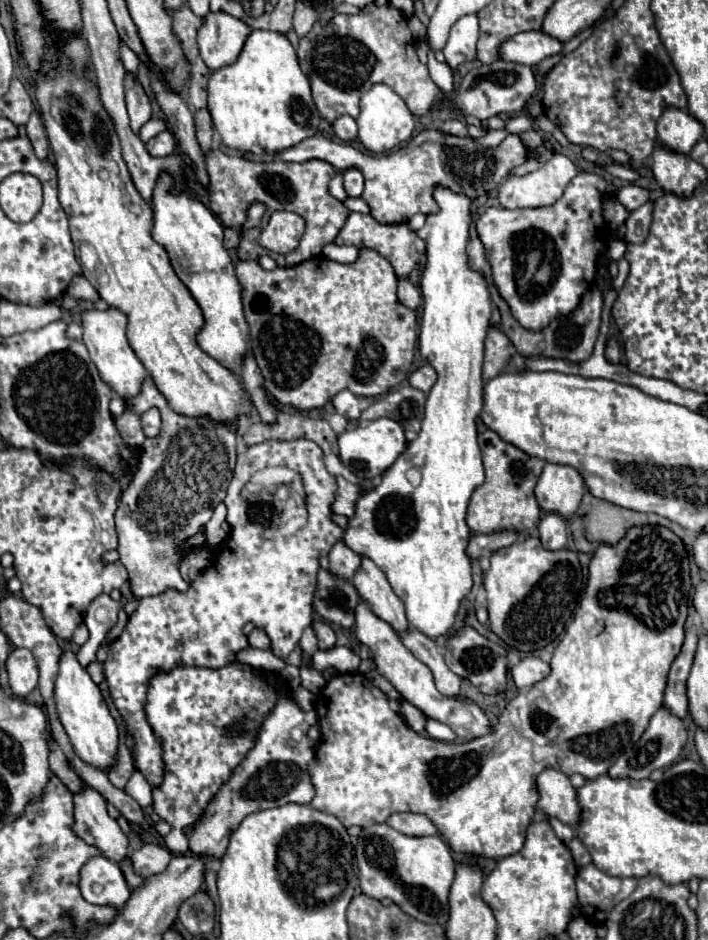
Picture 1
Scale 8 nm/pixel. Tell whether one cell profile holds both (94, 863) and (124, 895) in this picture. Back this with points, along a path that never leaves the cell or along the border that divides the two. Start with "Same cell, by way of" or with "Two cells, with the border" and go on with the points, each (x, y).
Same cell, by way of (100, 863), (115, 875)

